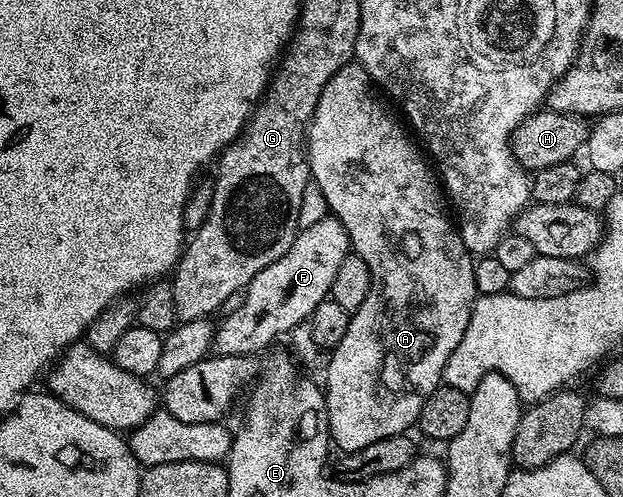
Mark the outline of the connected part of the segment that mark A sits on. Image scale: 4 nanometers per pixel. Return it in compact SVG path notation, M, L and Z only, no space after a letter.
M350 62L343 65L331 78L331 82L327 82L327 86L323 86L323 94L319 94L319 106L315 106L313 121L309 123L309 139L307 141L309 175L312 183L316 184L318 190L323 194L326 209L336 216L337 221L347 230L352 251L359 258L363 258L363 262L367 262L371 274L371 286L367 298L363 302L363 306L359 306L356 312L350 315L347 334L343 334L343 342L339 342L339 346L335 346L328 353L329 369L325 372L325 380L323 379L324 415L329 416L329 432L333 435L334 442L341 447L342 453L363 450L363 446L371 446L371 442L379 442L383 438L408 433L409 427L412 429L416 425L417 415L423 410L423 402L427 402L427 398L434 390L442 387L447 358L451 358L455 346L459 346L459 338L463 338L463 330L467 330L473 303L478 298L475 274L473 273L474 257L466 250L465 243L461 240L460 231L455 227L450 213L448 216L444 206L441 205L443 188L434 169L431 167L430 161L423 155L422 149L415 143L414 137L407 131L406 125L400 119L397 121L385 109L384 102L376 94L378 95L369 75L365 73L360 64Z

